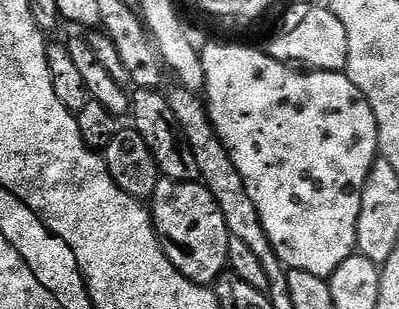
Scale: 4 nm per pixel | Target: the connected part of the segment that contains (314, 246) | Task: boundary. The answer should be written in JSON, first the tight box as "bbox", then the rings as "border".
{"bbox":[201,45,380,279],"border":[[[203,45],[201,49],[203,57],[203,67],[205,69],[205,83],[203,84],[203,93],[205,94],[205,104],[207,115],[211,120],[213,128],[220,139],[220,143],[227,149],[227,153],[233,164],[236,165],[236,170],[240,173],[241,179],[244,181],[244,189],[248,192],[249,198],[252,199],[253,206],[257,209],[257,215],[261,227],[264,228],[265,235],[268,236],[269,243],[272,245],[272,251],[276,253],[277,259],[288,270],[296,269],[297,271],[305,271],[311,275],[322,277],[324,279],[330,278],[333,271],[337,271],[337,267],[341,267],[341,263],[345,263],[345,259],[349,259],[356,252],[355,248],[355,224],[357,223],[357,215],[361,211],[361,191],[365,187],[365,179],[369,175],[369,171],[374,167],[377,158],[380,156],[379,151],[379,128],[377,127],[377,119],[373,115],[373,107],[369,107],[369,103],[363,98],[361,90],[355,86],[351,78],[347,76],[346,72],[342,73],[321,73],[318,71],[300,71],[298,68],[292,67],[290,64],[278,61],[272,57],[267,56],[262,48],[250,49],[247,45]]]}

